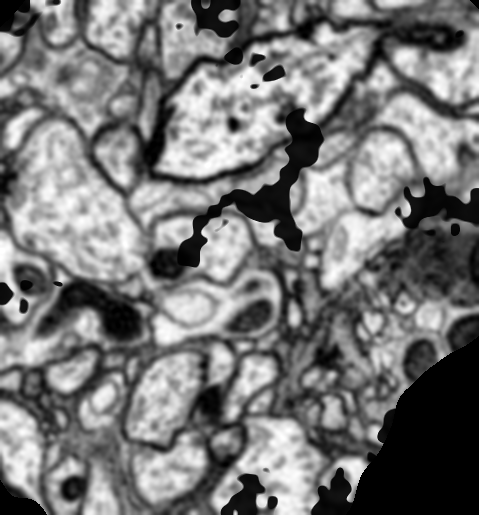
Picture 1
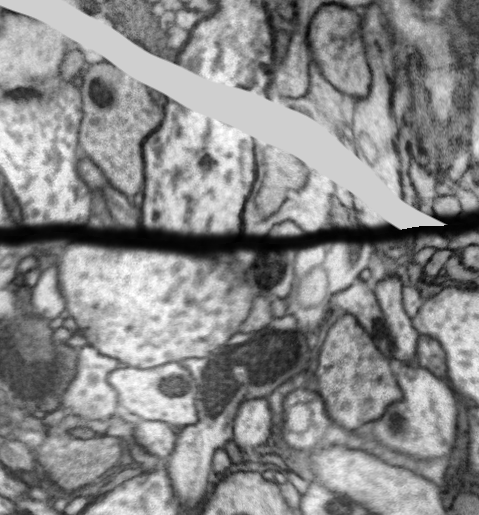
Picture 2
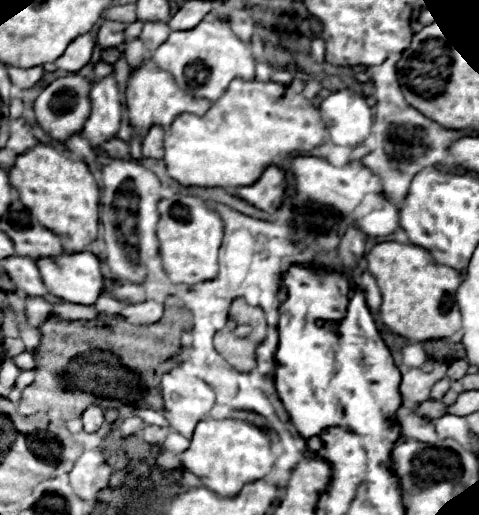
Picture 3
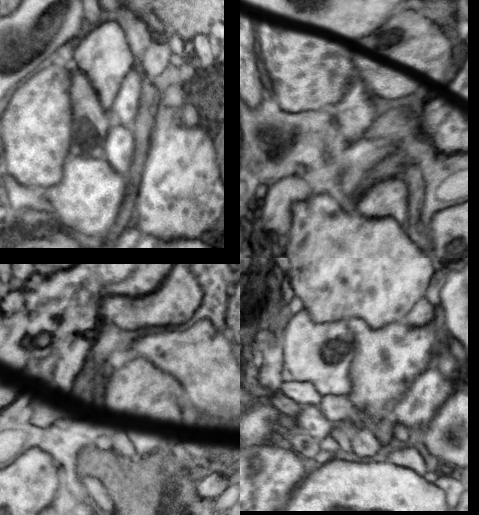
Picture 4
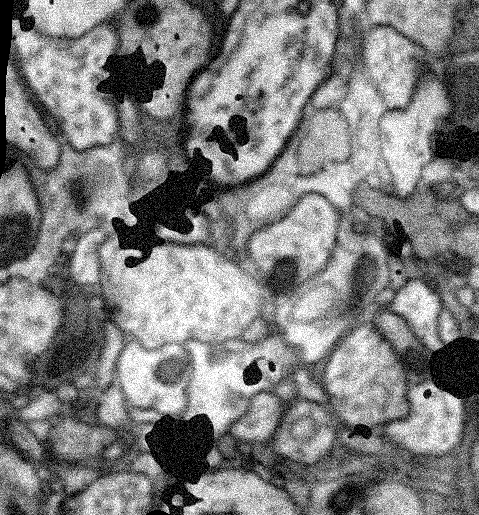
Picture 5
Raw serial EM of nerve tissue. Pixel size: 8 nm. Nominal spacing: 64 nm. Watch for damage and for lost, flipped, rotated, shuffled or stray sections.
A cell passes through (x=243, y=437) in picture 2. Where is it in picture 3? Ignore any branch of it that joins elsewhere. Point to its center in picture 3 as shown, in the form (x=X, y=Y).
(x=103, y=123)

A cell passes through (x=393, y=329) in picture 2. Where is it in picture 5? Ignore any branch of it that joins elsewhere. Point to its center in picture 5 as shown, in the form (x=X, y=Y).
(x=419, y=305)

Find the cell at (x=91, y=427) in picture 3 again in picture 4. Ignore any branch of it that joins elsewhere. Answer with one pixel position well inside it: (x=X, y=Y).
(x=210, y=488)

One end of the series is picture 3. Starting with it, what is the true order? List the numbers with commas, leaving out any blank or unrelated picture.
3, 4, 5, 1, 2

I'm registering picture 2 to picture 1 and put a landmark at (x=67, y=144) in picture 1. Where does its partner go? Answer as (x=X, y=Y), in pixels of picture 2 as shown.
(x=106, y=259)

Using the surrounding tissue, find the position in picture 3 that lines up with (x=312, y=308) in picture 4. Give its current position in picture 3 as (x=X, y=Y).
(x=245, y=82)

